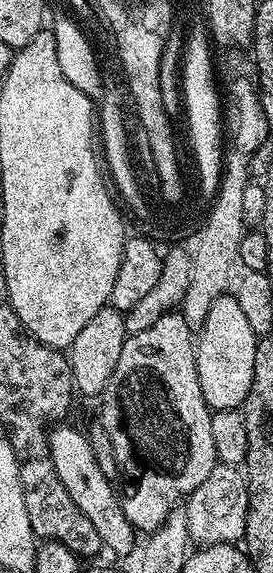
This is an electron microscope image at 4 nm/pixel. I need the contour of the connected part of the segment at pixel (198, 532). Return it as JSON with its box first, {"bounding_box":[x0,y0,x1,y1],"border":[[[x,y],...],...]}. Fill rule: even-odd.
{"bounding_box":[184,462,248,546],"border":[[[218,462],[211,474],[186,498],[184,510],[190,540],[198,546],[240,542],[245,536],[248,506],[248,481],[244,472],[238,466]]]}

